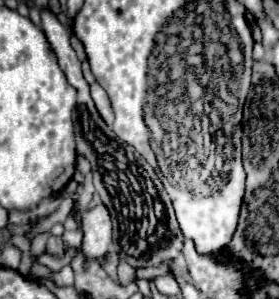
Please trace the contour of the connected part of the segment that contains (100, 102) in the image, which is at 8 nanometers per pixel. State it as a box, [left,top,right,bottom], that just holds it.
[83,61,113,125]

